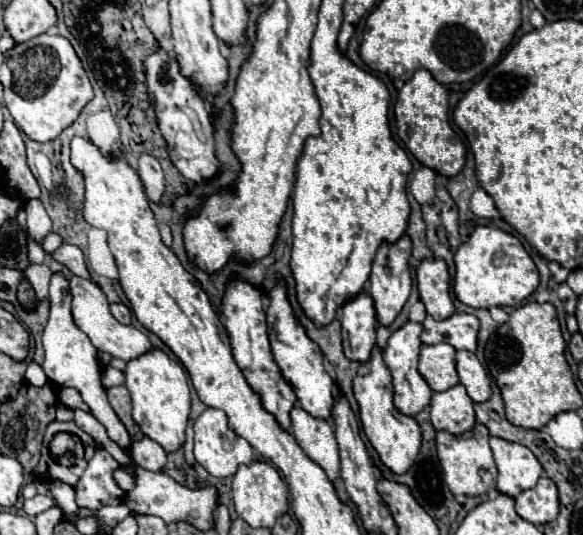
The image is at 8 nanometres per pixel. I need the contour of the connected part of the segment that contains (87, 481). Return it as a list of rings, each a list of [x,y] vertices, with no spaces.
[[[97,448],[85,474],[75,486],[77,504],[83,508],[101,508],[101,506],[117,506],[125,502],[125,492],[113,478],[113,472],[121,464],[105,450]]]

